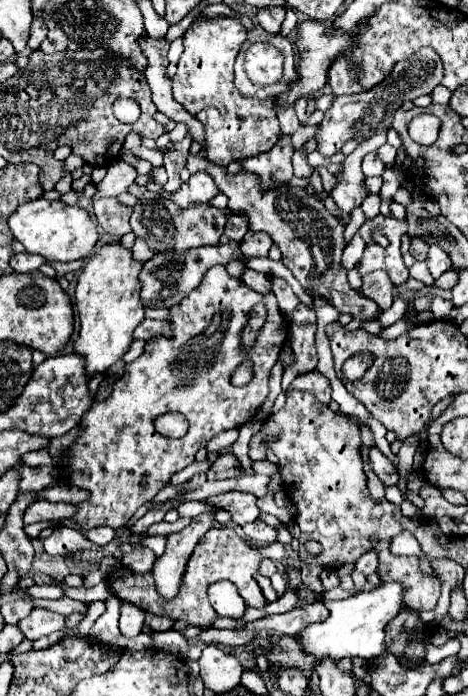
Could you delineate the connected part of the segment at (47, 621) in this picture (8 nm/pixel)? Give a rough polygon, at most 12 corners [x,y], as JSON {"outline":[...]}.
{"outline":[[35,607],[17,627],[25,639],[63,633],[67,617]]}

